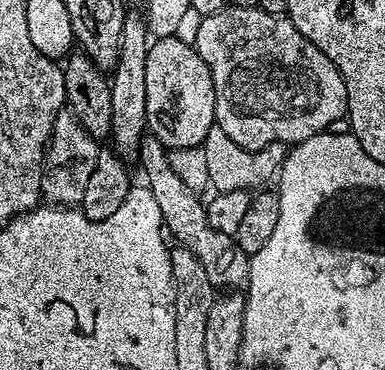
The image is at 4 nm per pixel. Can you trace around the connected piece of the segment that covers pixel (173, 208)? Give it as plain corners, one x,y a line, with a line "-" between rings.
150,134
144,135
137,153
137,158
141,160
141,166
145,170
146,185
151,189
157,206
161,209
164,229
170,235
172,232
182,247
193,250
193,254
197,254
197,262
206,264
211,284
216,286
224,284
227,287
224,289
227,290
242,289
246,285
247,275
251,269
250,259
241,250
234,236
210,227
204,201
198,193
189,190
185,182
170,169
167,153
168,149
163,143

